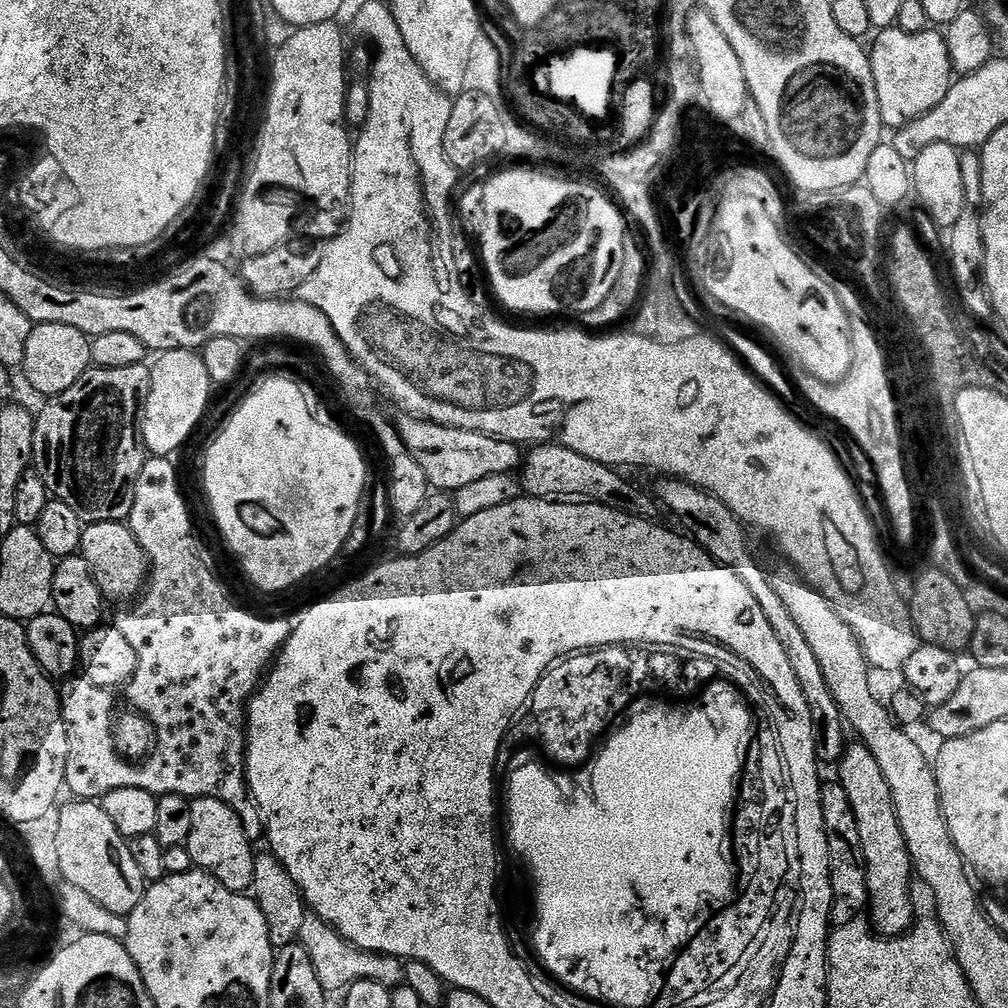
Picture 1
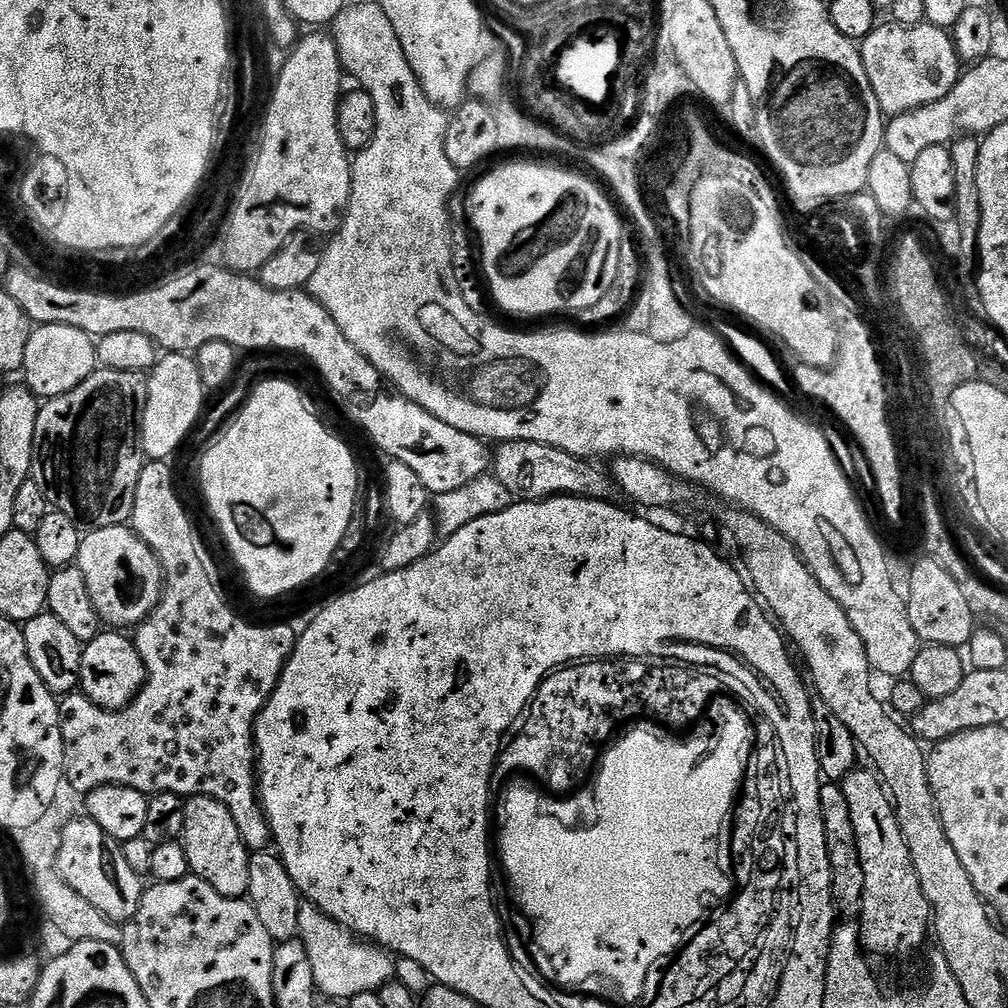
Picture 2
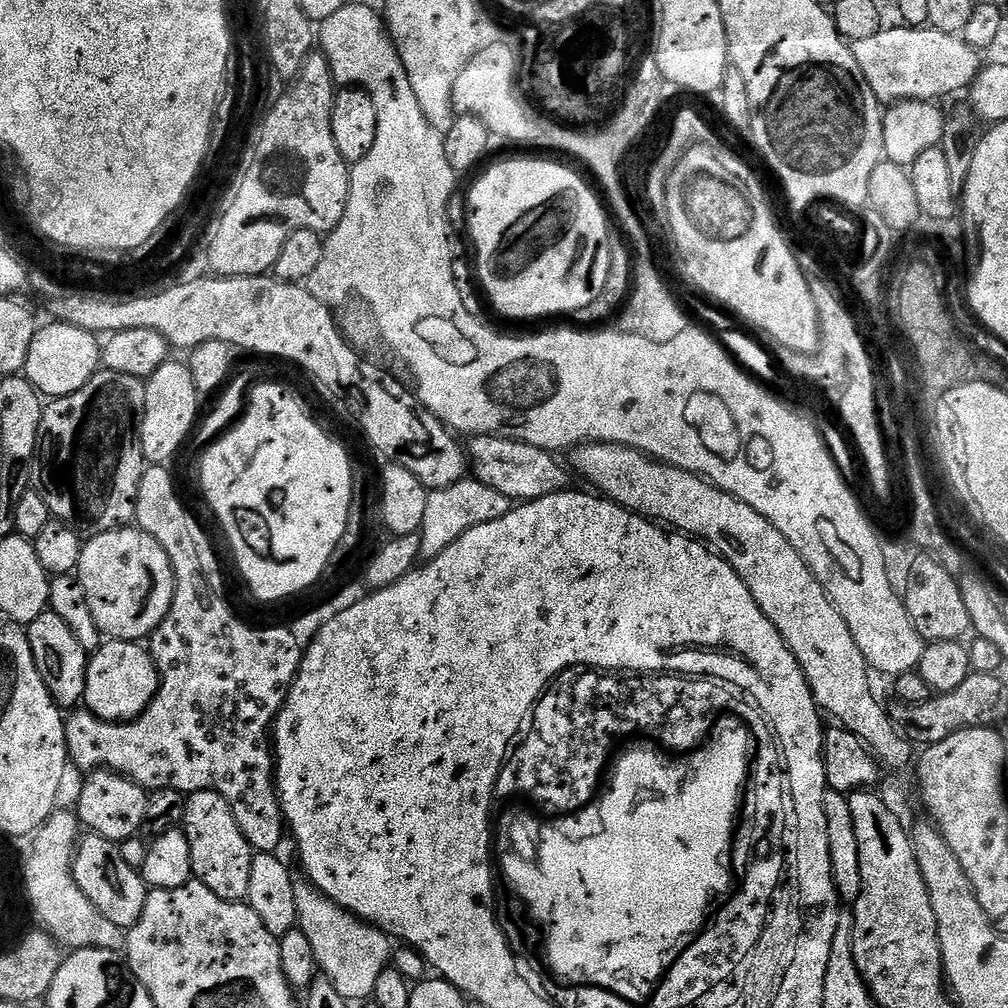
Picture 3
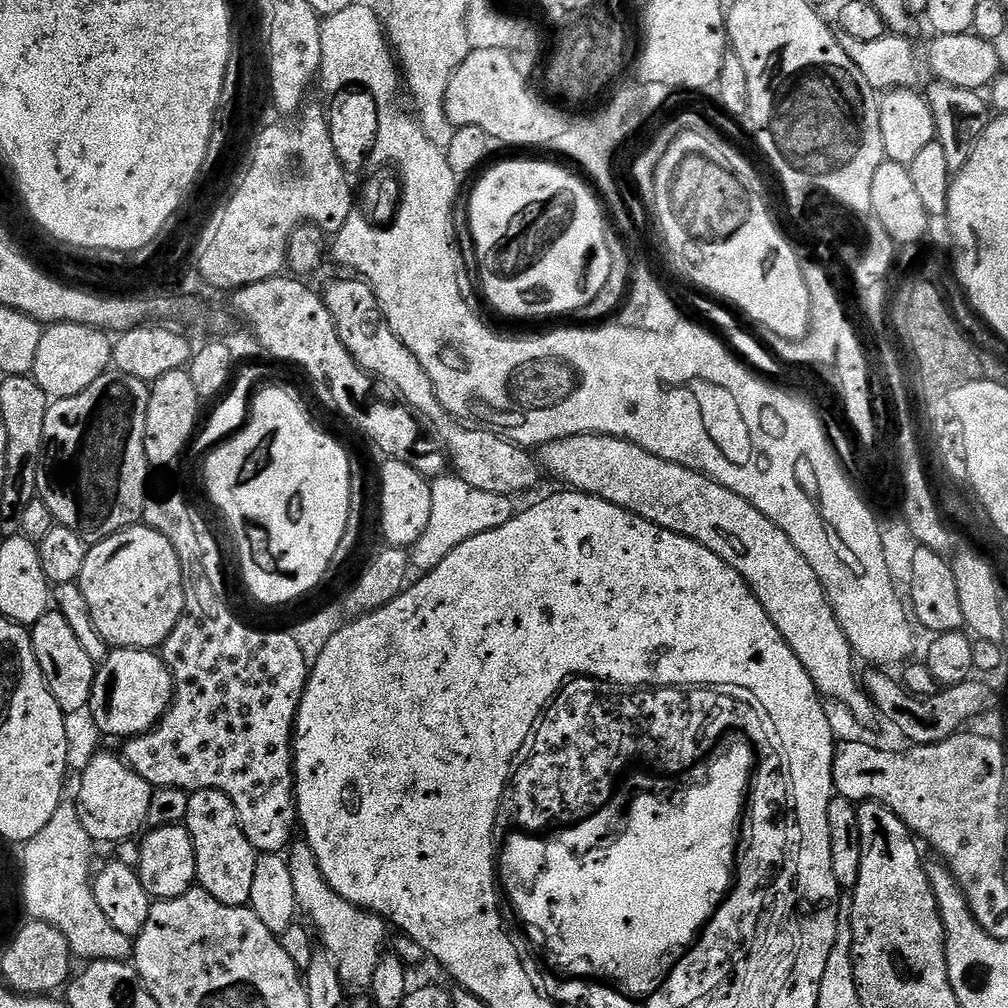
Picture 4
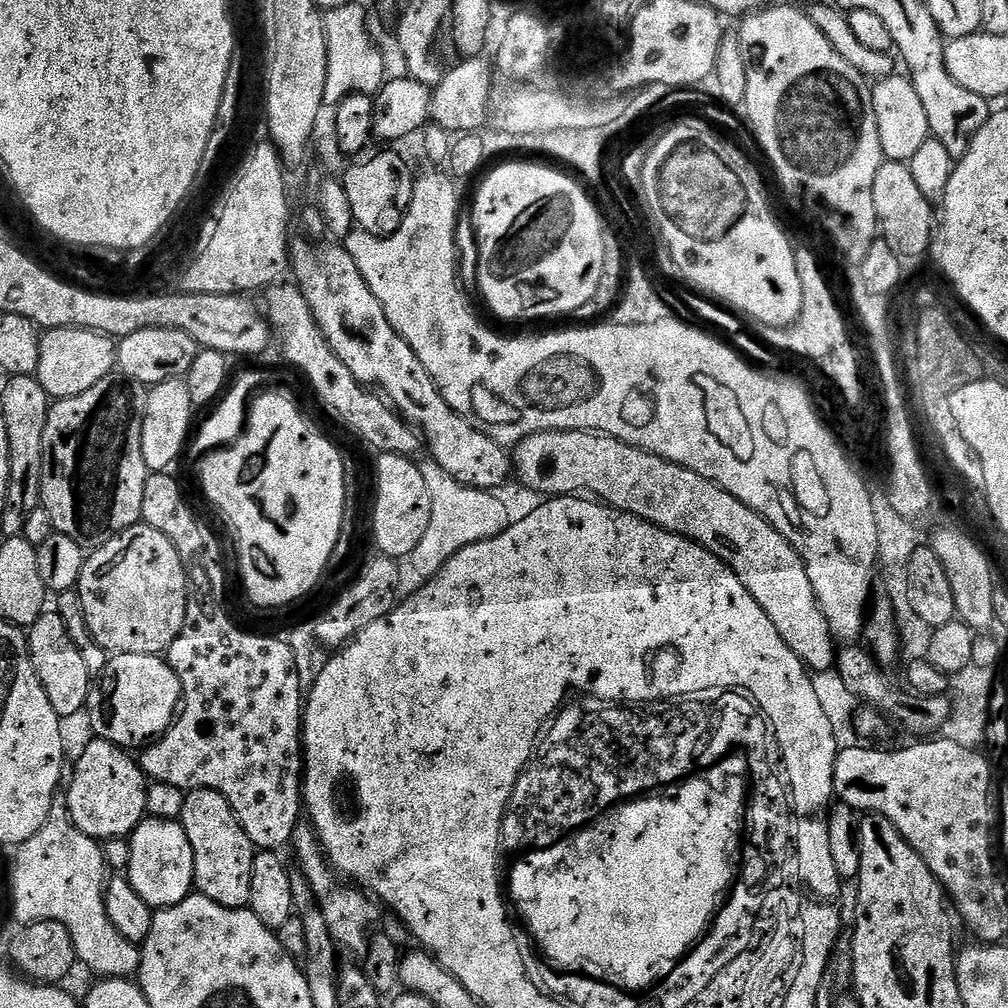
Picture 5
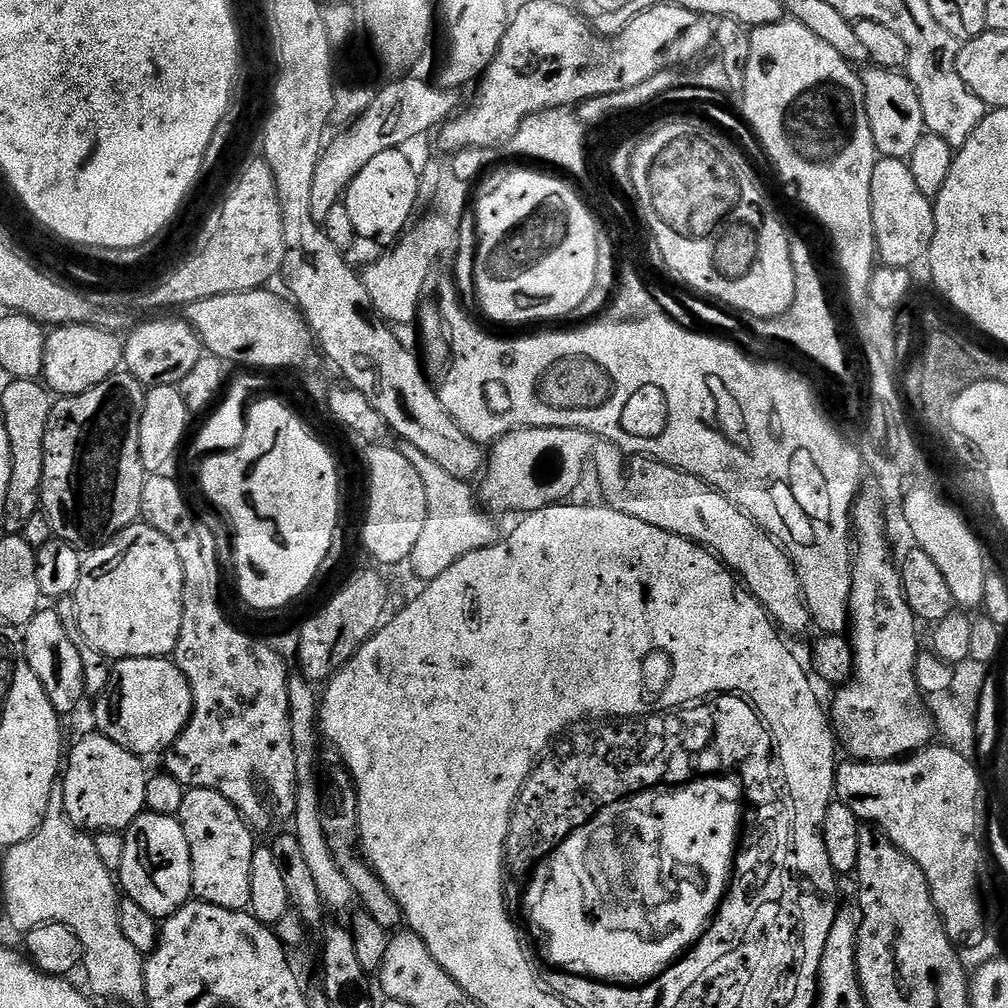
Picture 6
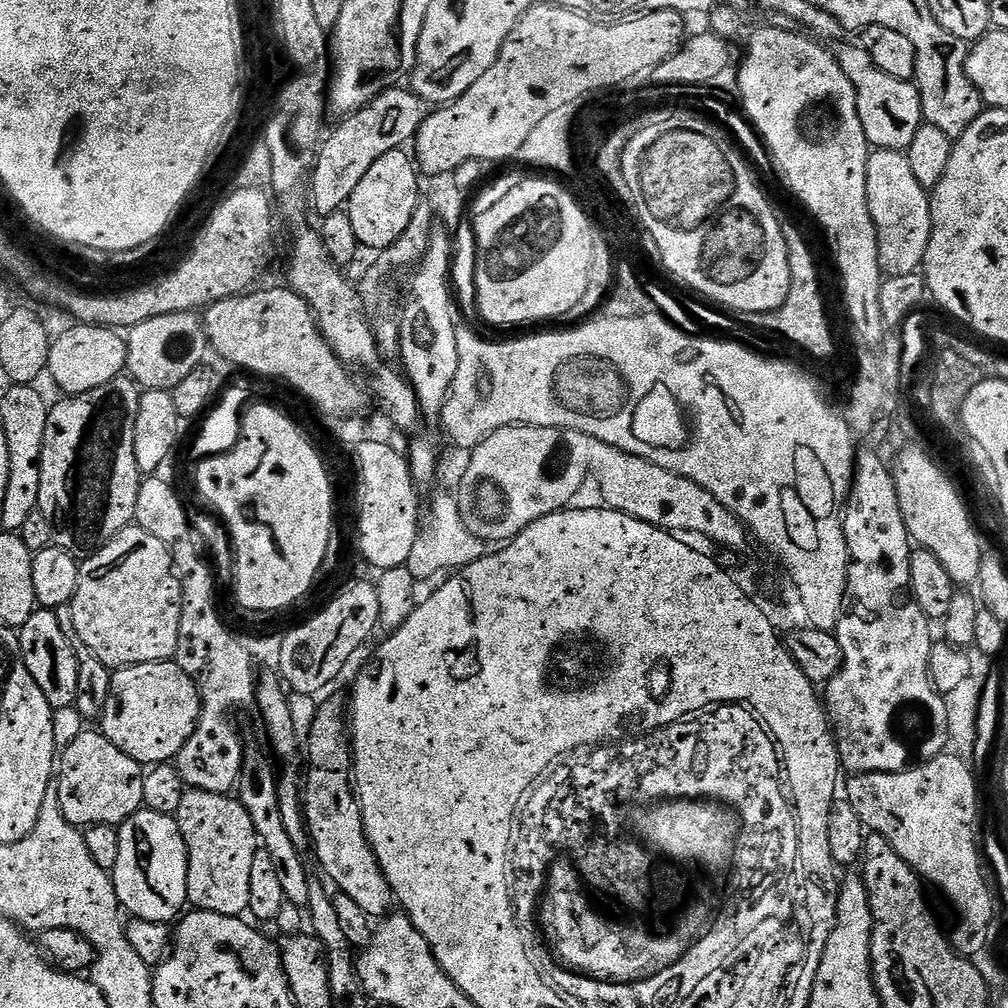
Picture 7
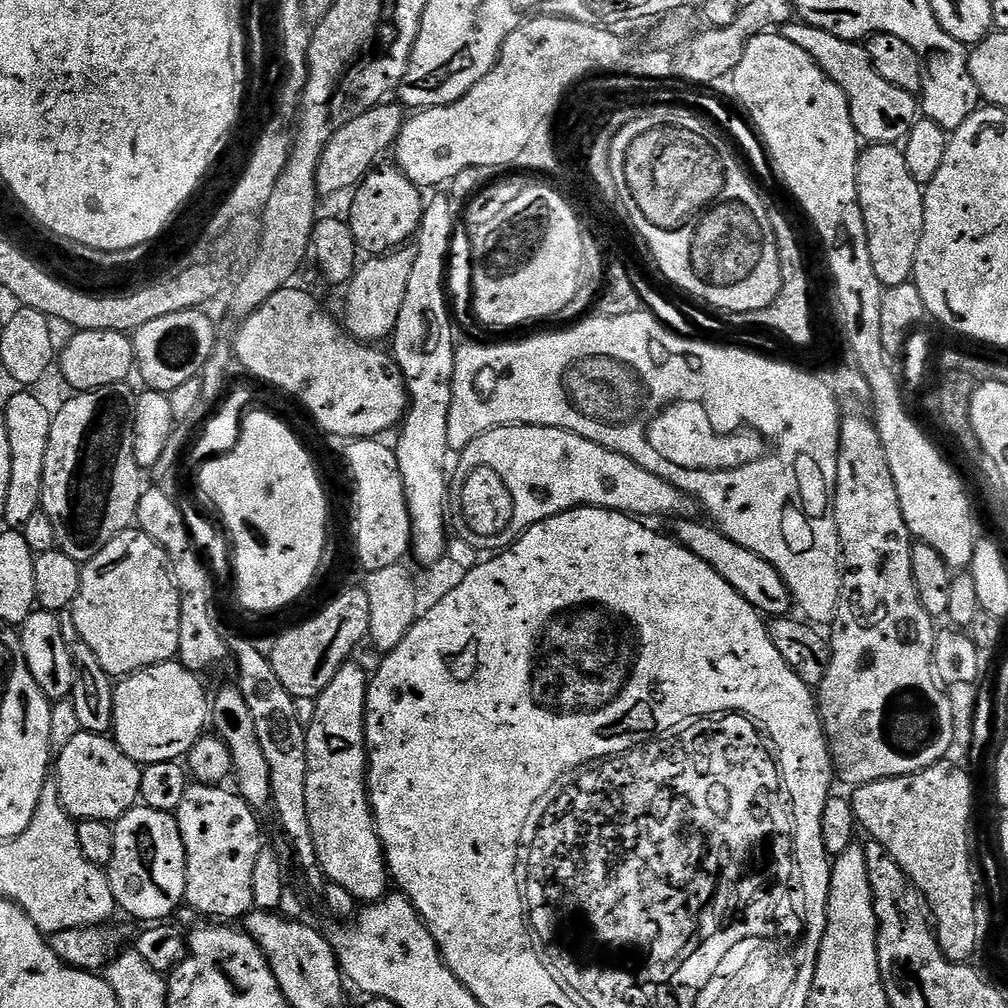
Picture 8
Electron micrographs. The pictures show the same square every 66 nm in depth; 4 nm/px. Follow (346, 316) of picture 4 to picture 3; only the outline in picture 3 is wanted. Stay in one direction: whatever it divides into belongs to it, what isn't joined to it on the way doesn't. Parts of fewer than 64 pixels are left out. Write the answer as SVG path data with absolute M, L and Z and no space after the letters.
M472 436L470 442L470 464L475 479L498 490L498 494L506 494L506 498L513 502L537 500L555 492L563 492L569 487L563 466L545 448L530 446L510 436Z

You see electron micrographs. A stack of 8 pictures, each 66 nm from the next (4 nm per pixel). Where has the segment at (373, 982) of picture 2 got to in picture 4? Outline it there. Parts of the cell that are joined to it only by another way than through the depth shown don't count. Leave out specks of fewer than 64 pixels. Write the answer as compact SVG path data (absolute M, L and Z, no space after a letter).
M302 838L293 841L286 856L293 876L297 907L310 918L321 947L336 963L339 976L345 985L369 987L374 967L383 953L388 933L387 921L374 912L356 907L335 891L321 872L314 852Z

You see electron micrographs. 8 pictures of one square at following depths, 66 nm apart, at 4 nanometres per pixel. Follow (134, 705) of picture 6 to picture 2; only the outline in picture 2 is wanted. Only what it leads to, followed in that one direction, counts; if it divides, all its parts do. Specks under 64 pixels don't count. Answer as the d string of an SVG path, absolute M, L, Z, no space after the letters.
M104 630L82 648L79 691L84 691L95 707L109 712L119 712L120 709L127 708L148 678L135 643L124 636L127 635L120 630Z

